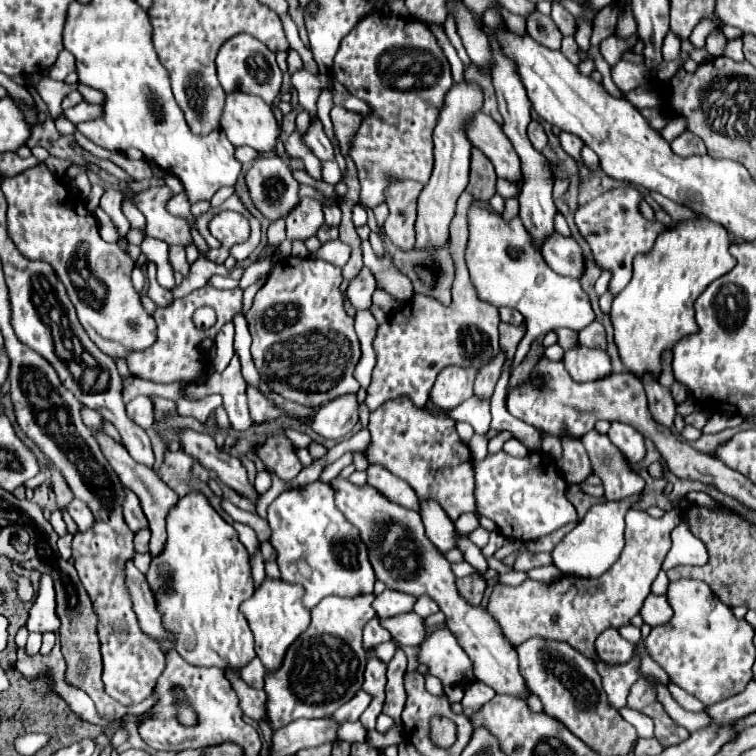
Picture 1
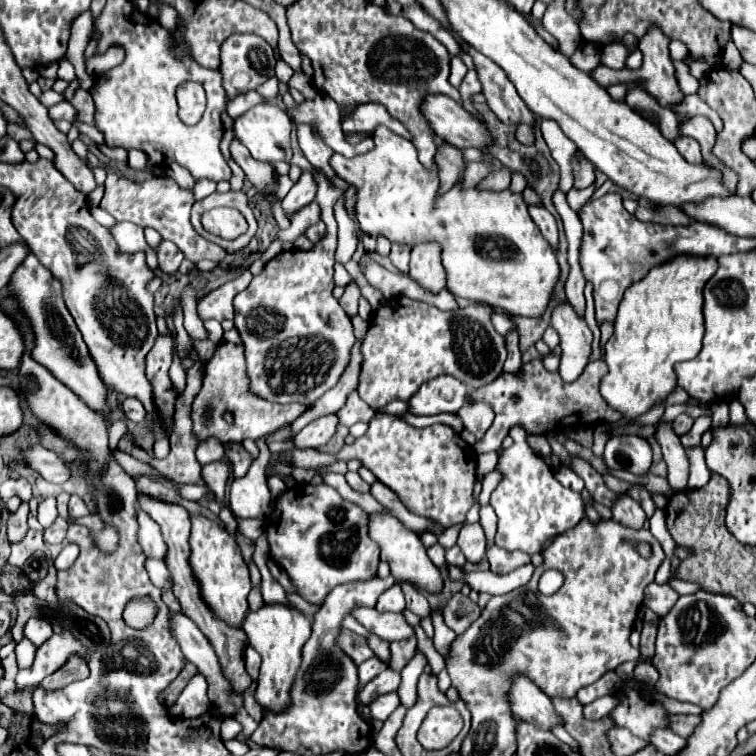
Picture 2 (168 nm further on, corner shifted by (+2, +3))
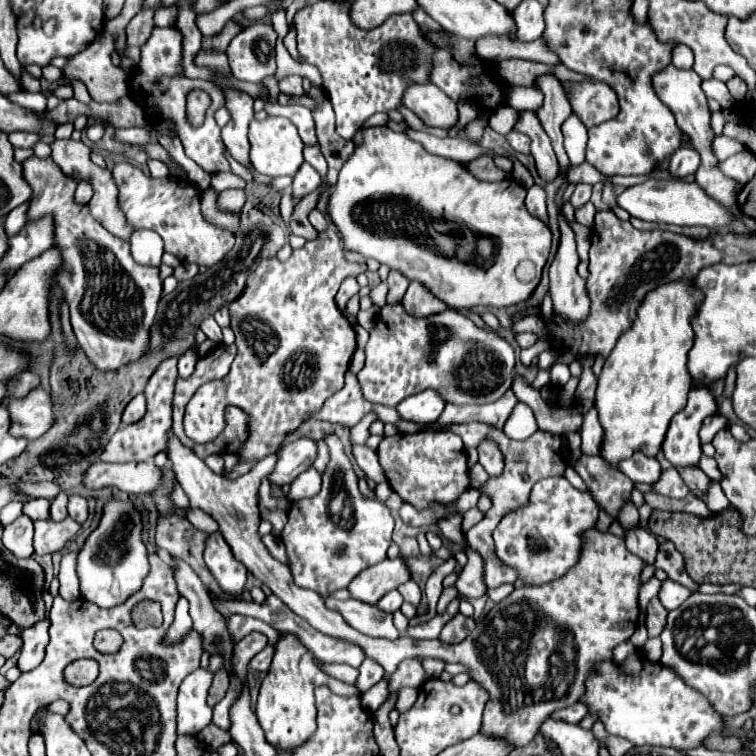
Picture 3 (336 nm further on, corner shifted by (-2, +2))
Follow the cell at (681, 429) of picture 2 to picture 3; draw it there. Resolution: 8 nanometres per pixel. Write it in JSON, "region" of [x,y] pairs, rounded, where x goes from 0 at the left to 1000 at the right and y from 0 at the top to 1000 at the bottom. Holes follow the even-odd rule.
{"region":[[[917,515],[909,538],[896,546],[877,583],[877,599],[890,618],[922,618],[927,607],[925,565],[933,552],[951,546],[938,515]]]}

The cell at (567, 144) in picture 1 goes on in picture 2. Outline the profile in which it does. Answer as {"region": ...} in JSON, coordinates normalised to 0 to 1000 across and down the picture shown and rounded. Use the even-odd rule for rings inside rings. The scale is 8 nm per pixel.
{"region":[[[766,198],[755,209],[755,222],[758,222],[761,249],[774,249],[787,238],[787,222],[782,220],[782,214],[776,214],[776,209]]]}

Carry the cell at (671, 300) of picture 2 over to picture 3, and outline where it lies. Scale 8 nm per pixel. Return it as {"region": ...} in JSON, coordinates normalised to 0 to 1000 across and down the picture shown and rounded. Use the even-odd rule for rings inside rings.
{"region":[[[903,372],[882,374],[856,388],[835,435],[819,446],[803,472],[790,504],[787,541],[798,565],[792,602],[808,618],[819,620],[819,612],[843,597],[869,604],[885,557],[903,544],[917,507],[909,488],[909,467],[919,446],[914,419],[927,396],[930,390],[914,374]]]}

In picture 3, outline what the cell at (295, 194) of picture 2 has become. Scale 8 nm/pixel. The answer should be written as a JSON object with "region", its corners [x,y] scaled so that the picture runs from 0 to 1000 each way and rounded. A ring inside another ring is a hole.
{"region":[[[401,216],[401,221],[396,221],[396,226],[390,229],[388,242],[385,242],[388,263],[396,266],[401,258],[417,253],[422,245],[425,245],[425,234],[422,234],[422,229],[419,229],[409,216]]]}

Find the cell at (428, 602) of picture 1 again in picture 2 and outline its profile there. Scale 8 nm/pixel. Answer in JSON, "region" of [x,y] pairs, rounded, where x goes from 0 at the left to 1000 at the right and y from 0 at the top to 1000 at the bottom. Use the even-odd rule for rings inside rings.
{"region":[[[530,772],[533,783],[536,783],[536,794],[538,794],[538,807],[544,807],[546,812],[552,815],[567,815],[570,812],[570,804],[567,804],[567,796],[565,791],[549,780],[549,775],[544,772]]]}

